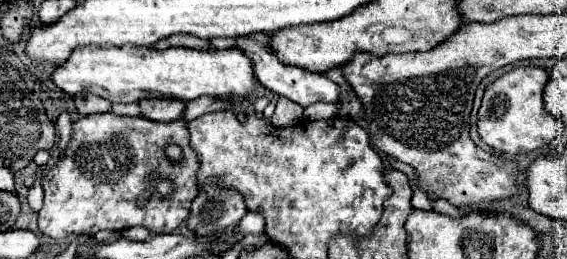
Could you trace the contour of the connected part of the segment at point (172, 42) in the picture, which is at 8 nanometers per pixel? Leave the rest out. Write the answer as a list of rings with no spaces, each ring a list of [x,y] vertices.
[[[176,35],[176,37],[168,37],[168,39],[164,39],[164,41],[158,41],[154,47],[156,47],[156,49],[168,49],[168,47],[208,49],[210,43],[208,43],[208,41],[200,41],[198,37],[192,37],[192,35]]]

